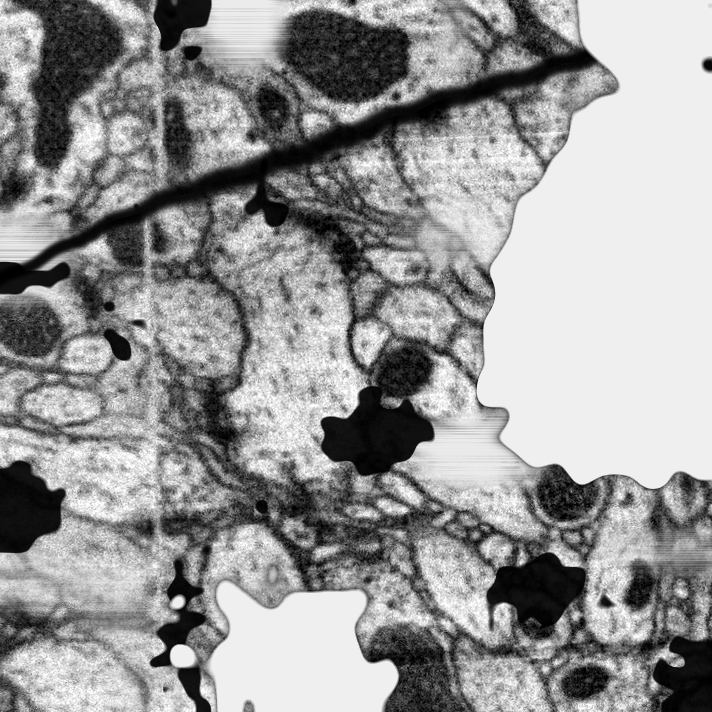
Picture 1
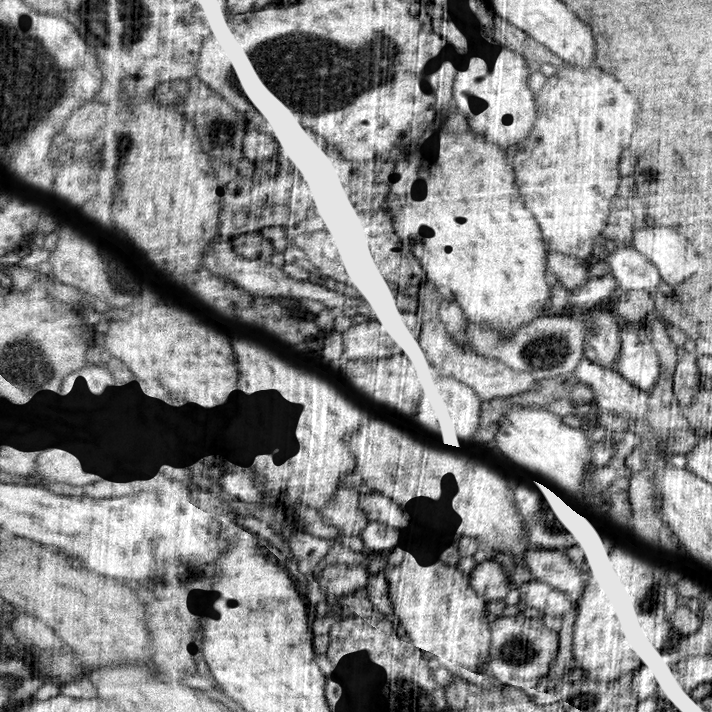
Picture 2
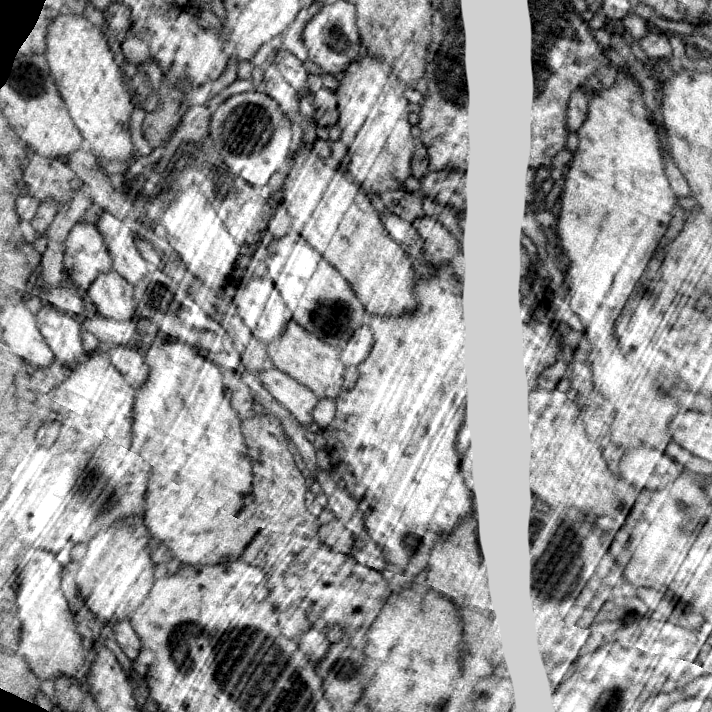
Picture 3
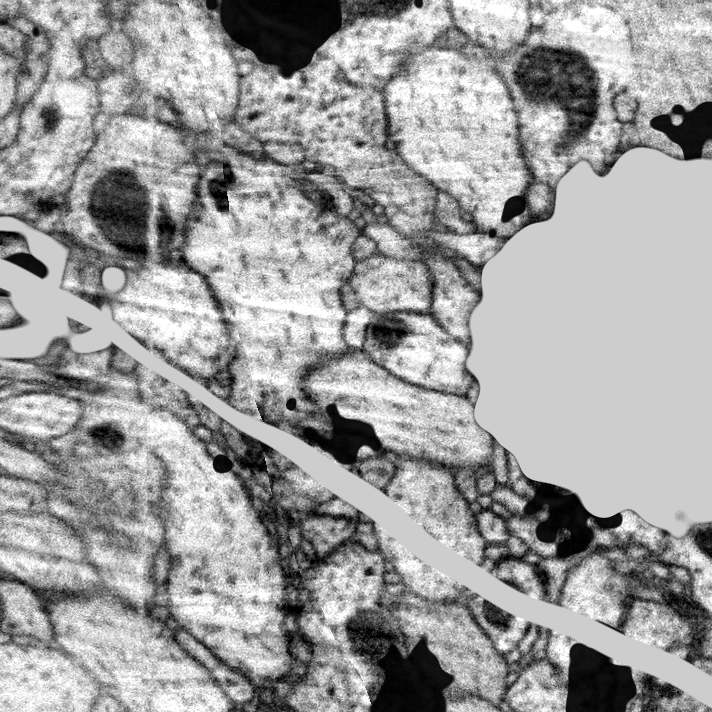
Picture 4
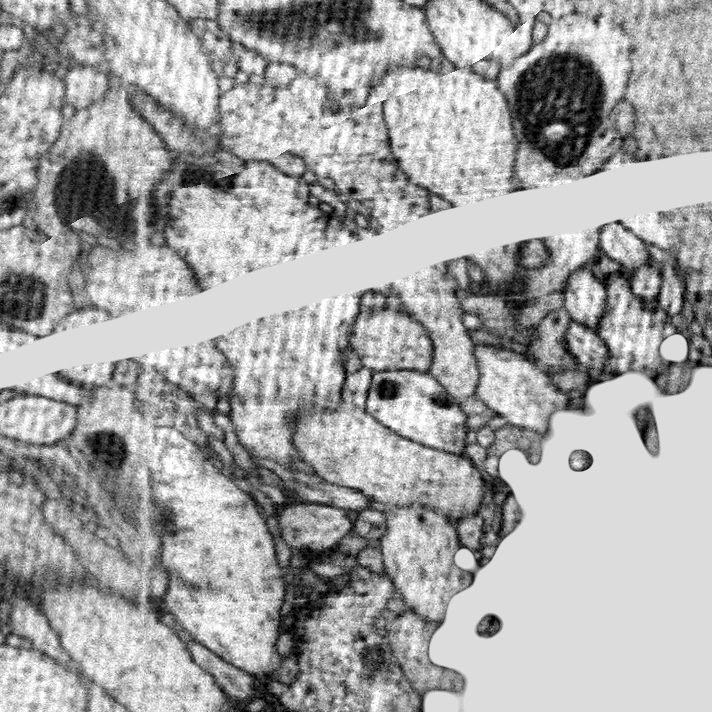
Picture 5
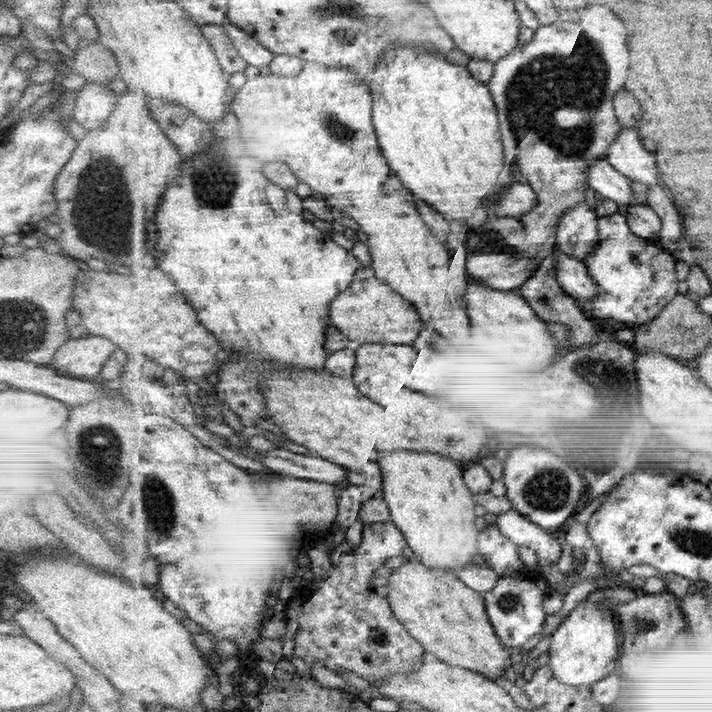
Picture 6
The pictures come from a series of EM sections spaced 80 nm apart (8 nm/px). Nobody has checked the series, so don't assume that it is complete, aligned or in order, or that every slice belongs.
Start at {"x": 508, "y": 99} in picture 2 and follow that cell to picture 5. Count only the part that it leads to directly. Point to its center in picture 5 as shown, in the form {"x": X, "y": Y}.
{"x": 475, "y": 37}

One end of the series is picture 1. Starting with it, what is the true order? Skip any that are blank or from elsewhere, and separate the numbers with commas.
1, 2, 3, 4, 5, 6

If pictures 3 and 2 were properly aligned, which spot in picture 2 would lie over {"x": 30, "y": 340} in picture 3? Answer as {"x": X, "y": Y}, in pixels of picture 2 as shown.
{"x": 650, "y": 241}

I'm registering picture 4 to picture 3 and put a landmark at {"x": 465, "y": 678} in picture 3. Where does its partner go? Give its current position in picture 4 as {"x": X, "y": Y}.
{"x": 152, "y": 97}

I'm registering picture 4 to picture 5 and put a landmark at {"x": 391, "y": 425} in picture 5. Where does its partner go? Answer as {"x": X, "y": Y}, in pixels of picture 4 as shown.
{"x": 389, "y": 366}

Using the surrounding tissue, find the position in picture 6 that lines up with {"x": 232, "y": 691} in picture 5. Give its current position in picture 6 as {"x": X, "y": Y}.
{"x": 228, "y": 676}

